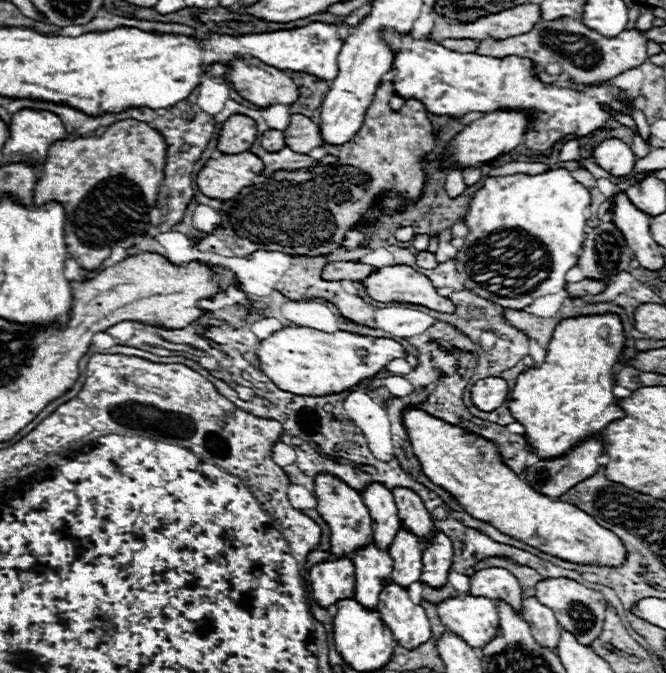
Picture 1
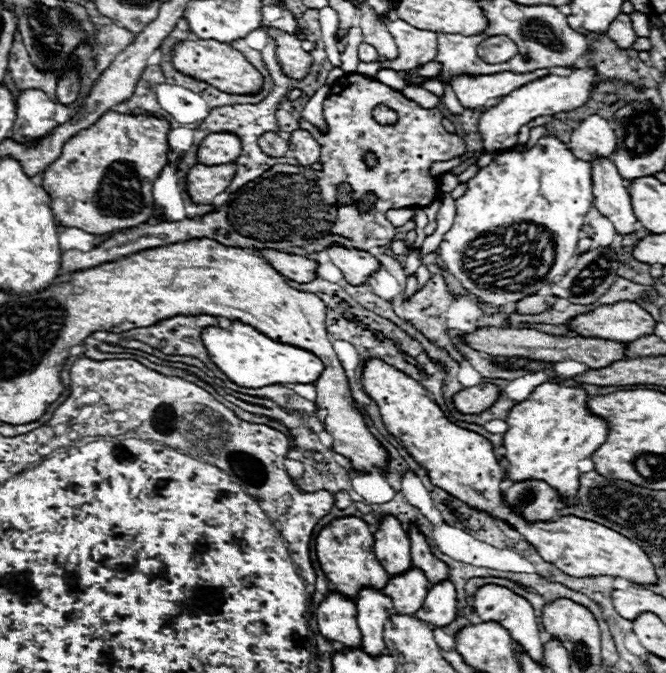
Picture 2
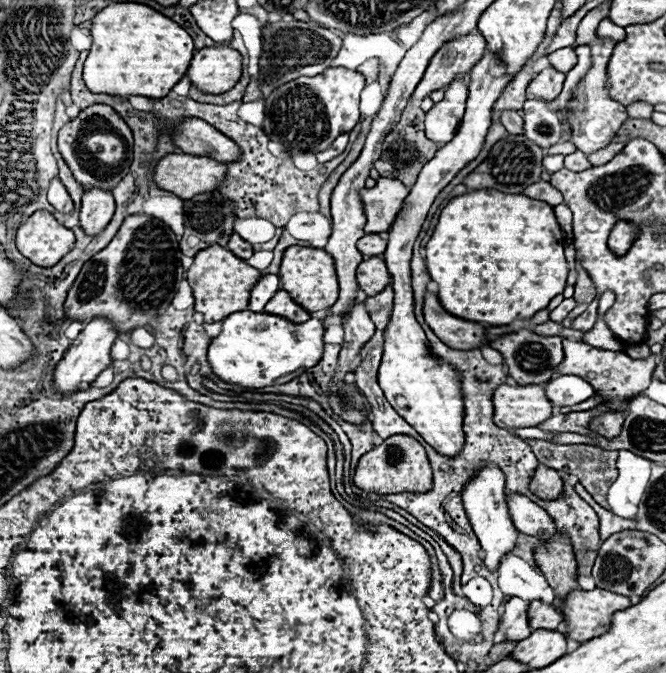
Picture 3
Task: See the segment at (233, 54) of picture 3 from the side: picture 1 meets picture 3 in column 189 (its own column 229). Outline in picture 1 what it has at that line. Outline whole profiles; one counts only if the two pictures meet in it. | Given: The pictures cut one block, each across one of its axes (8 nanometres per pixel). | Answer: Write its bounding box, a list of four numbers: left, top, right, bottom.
[226,58,300,108]

